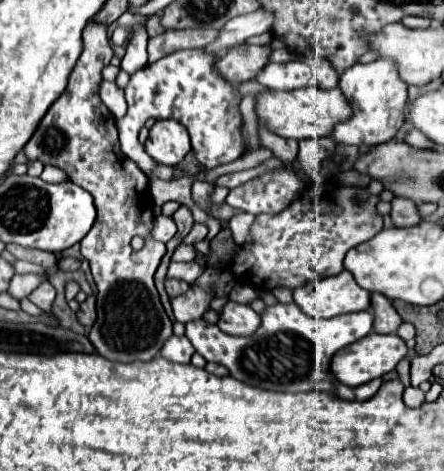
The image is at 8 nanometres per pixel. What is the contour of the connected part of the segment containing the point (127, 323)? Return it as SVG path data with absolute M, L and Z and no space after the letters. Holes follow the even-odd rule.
M89 22L83 30L83 52L69 76L67 90L53 102L25 146L29 160L39 160L67 172L69 180L95 198L97 220L81 240L81 254L91 264L97 284L97 322L89 332L95 350L107 360L133 362L155 358L173 334L153 274L165 254L165 244L151 238L153 198L147 176L119 150L115 116L99 98L101 70L113 58L107 28ZM135 236L145 238L141 250L131 248Z

